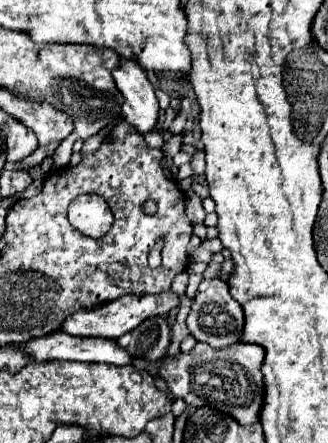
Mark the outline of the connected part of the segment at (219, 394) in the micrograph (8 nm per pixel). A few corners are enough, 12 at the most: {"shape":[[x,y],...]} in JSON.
{"shape":[[239,342],[167,358],[173,398],[259,422],[265,350]]}

